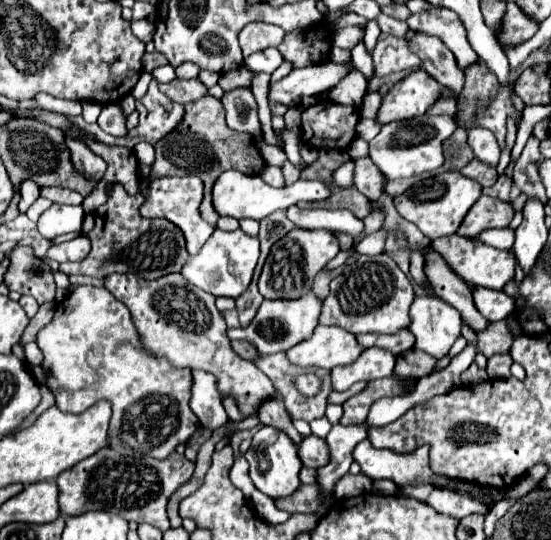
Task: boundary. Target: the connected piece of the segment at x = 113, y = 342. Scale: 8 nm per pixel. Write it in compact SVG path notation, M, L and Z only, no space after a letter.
M75 286L71 290L71 294L67 294L67 298L63 302L59 302L57 310L55 310L55 316L53 320L39 332L37 336L37 344L43 352L43 366L49 370L49 388L51 392L55 394L55 400L57 400L57 408L59 410L65 410L65 412L83 412L87 410L89 406L93 406L95 402L99 400L109 400L113 404L113 416L111 416L111 426L109 426L109 446L113 446L117 452L125 454L125 456L137 456L143 458L143 456L151 456L151 458L157 458L157 460L163 460L167 458L177 444L183 444L187 442L187 438L201 426L199 420L195 418L195 414L191 412L189 408L189 398L191 398L191 372L189 368L175 368L167 362L167 358L163 356L157 356L157 354L151 354L143 344L141 344L141 338L131 322L131 314L127 310L127 306L123 306L117 298L113 298L113 294L109 294L105 288L95 288L95 286Z

